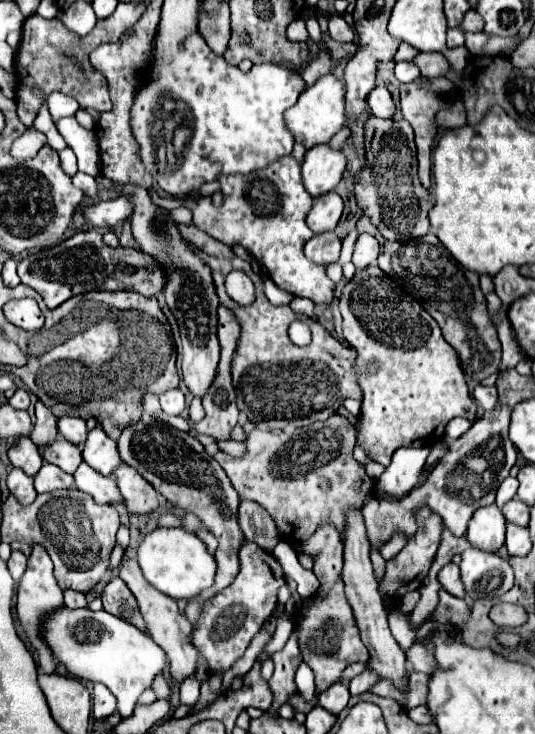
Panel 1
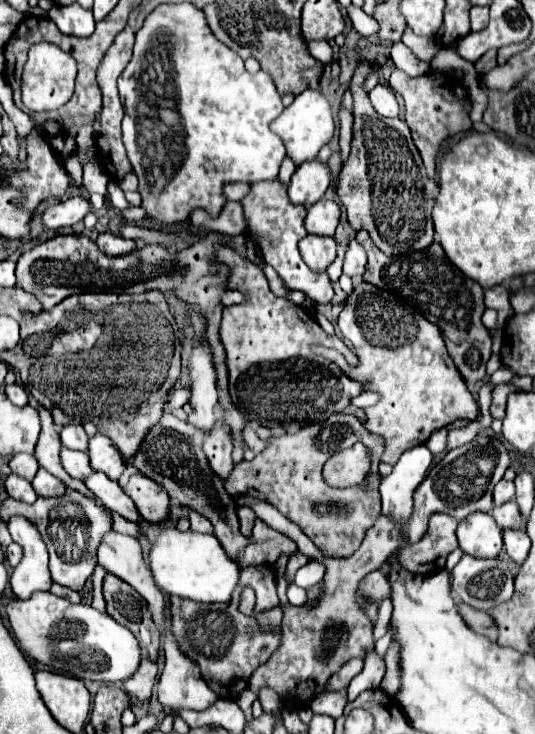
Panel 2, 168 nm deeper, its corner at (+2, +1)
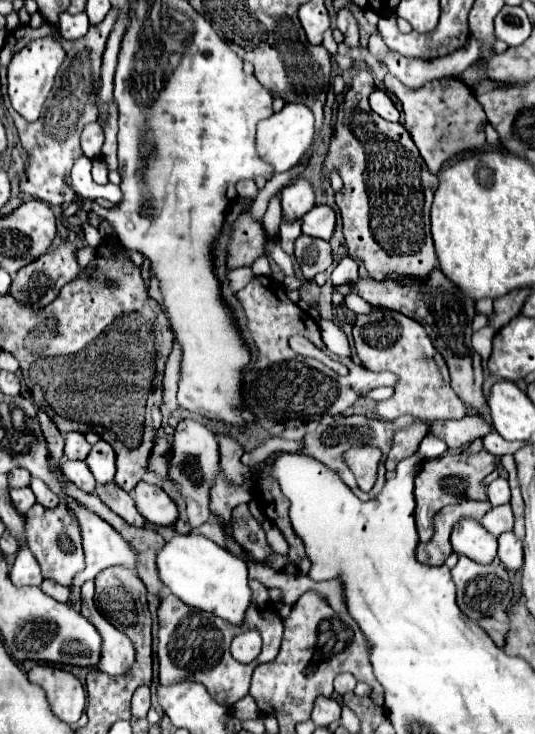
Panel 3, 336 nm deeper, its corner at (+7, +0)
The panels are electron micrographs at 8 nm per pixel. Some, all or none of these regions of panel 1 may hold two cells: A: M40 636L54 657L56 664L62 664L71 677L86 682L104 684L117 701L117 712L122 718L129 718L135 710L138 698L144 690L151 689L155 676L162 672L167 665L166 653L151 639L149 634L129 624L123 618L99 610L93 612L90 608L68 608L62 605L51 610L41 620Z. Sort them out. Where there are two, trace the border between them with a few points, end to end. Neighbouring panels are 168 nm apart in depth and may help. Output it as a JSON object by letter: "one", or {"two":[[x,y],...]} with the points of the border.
{"A":"one"}

